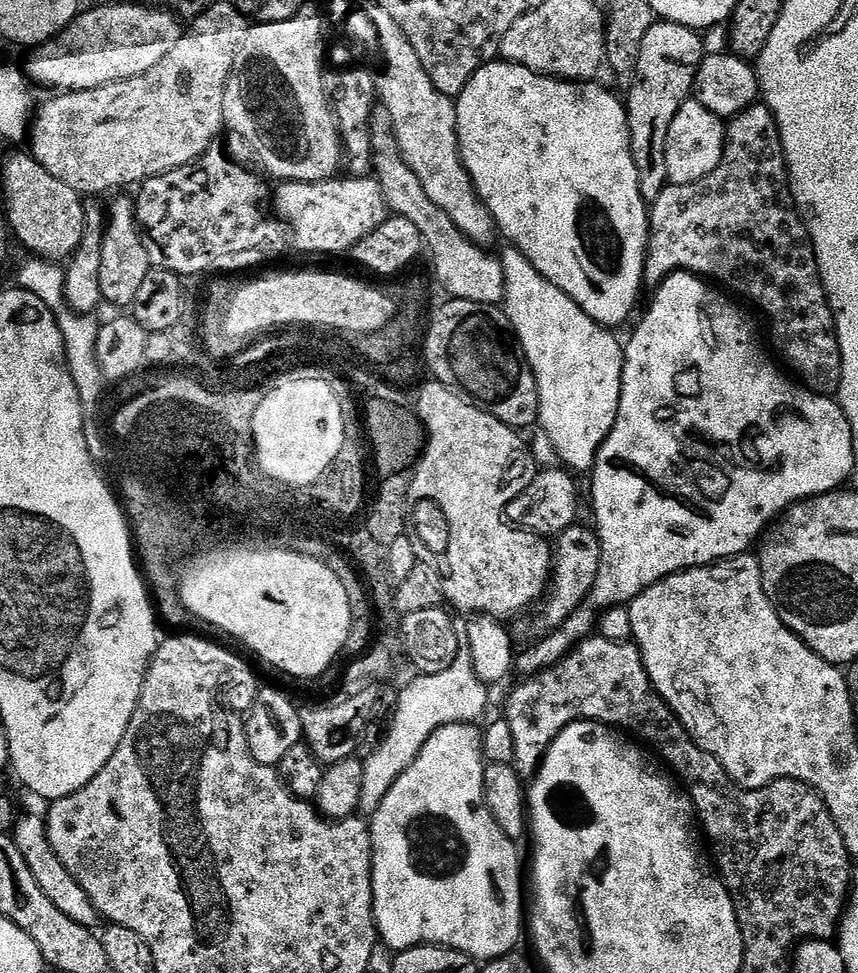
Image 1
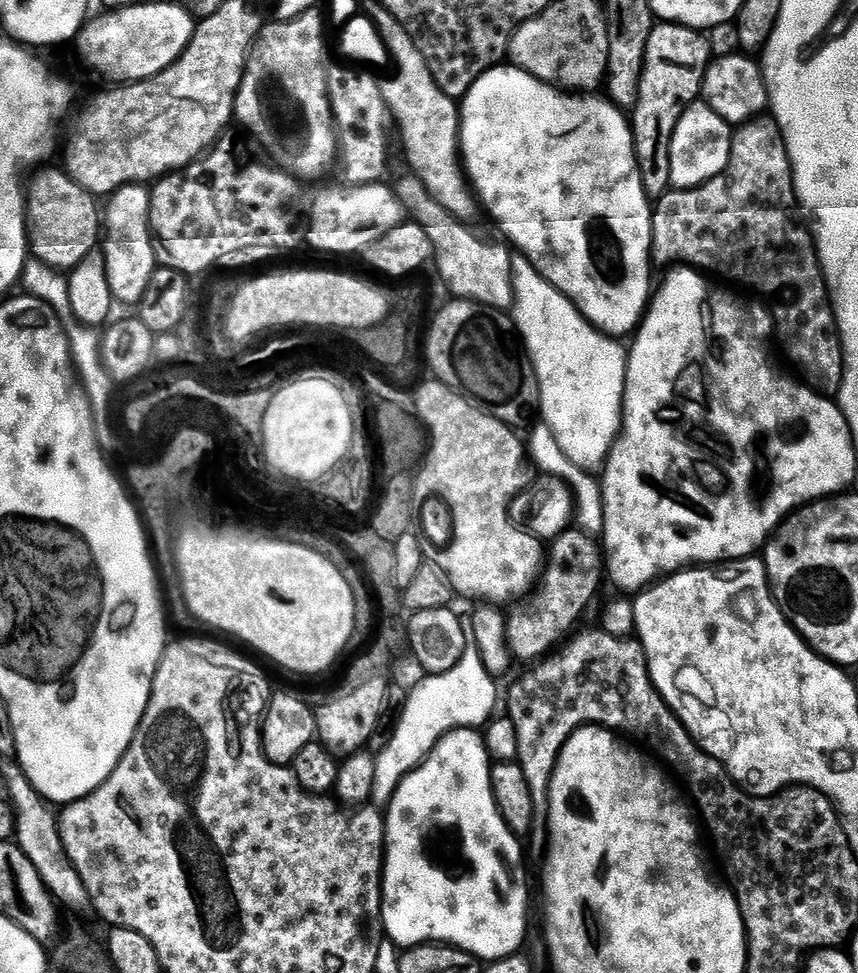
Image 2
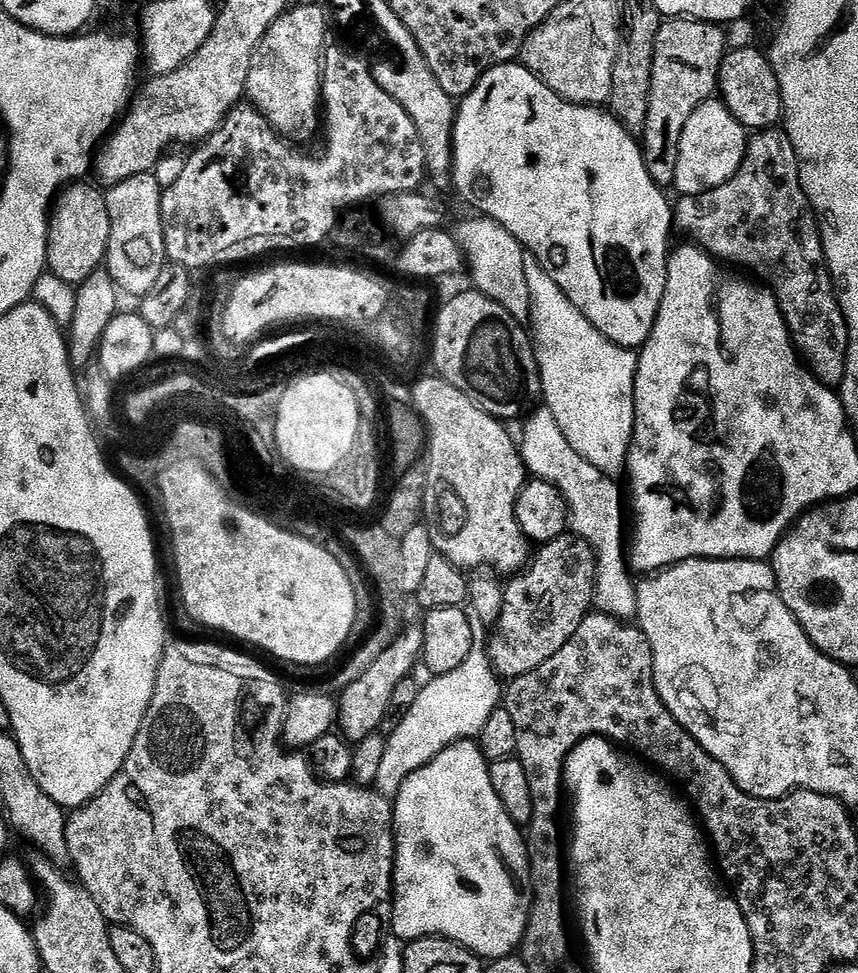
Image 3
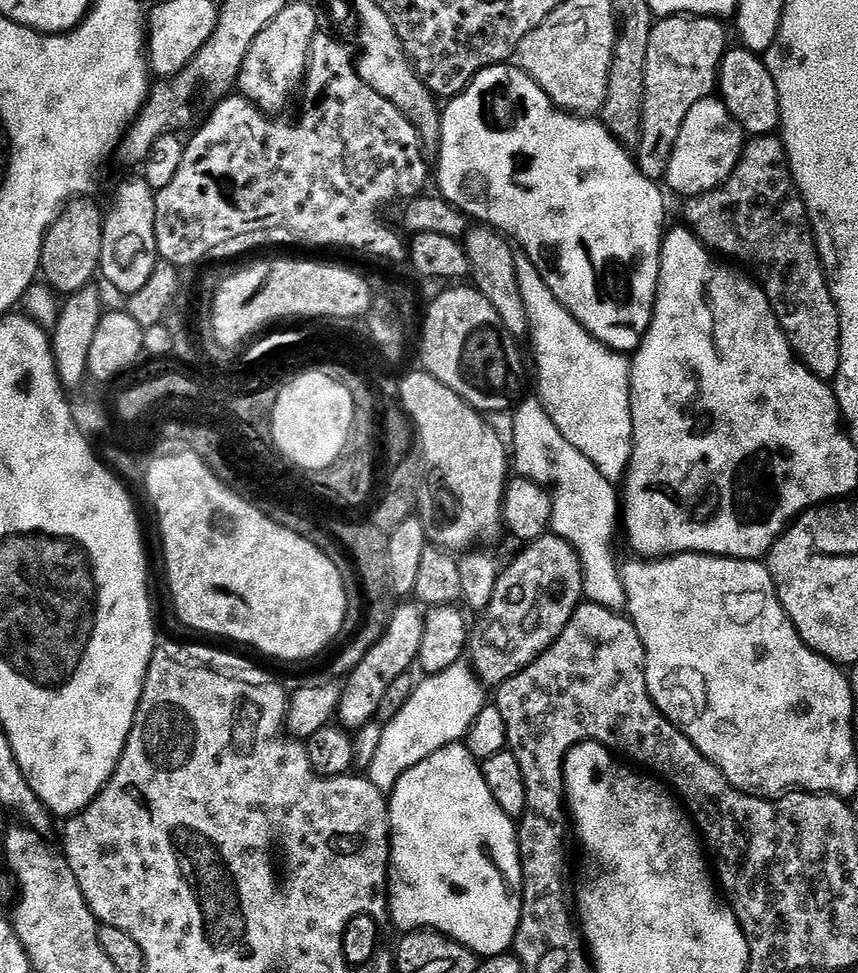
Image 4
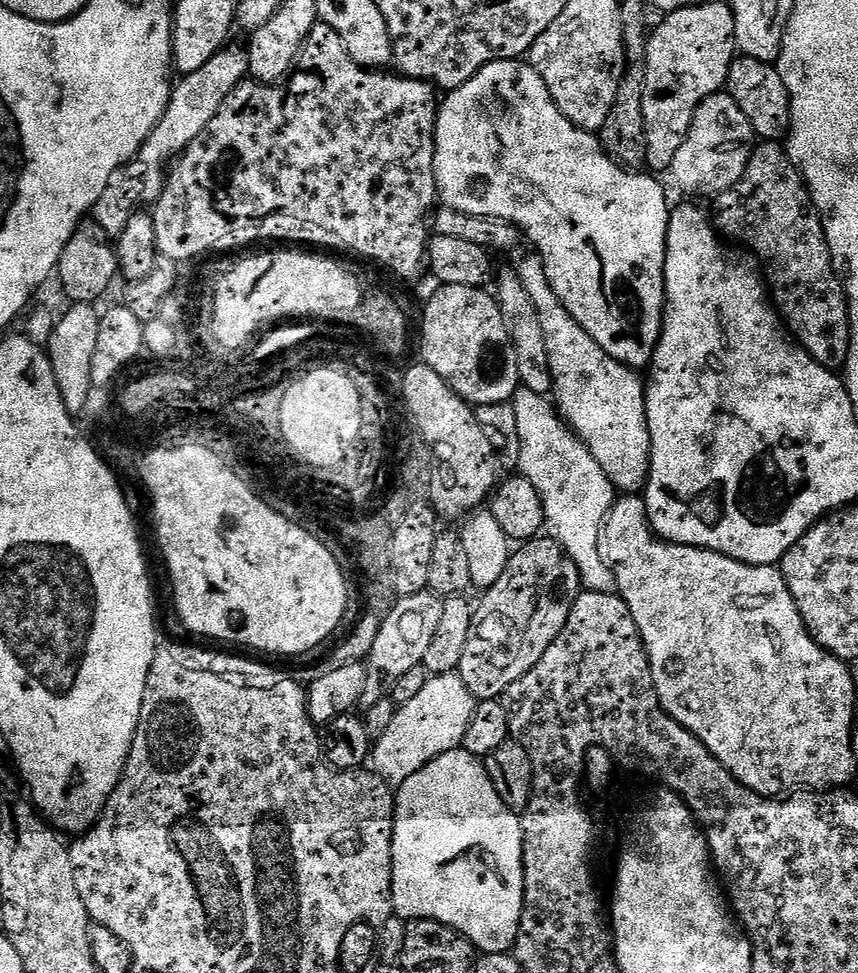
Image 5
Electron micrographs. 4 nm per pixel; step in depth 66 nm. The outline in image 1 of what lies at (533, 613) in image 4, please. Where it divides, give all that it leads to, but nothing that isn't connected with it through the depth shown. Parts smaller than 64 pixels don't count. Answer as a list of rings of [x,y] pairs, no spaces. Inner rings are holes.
[[[577,522],[557,537],[550,589],[547,598],[543,601],[542,613],[533,620],[530,626],[533,637],[543,638],[549,631],[560,628],[562,622],[581,607],[597,580],[600,566],[600,537],[589,525],[586,527]]]

